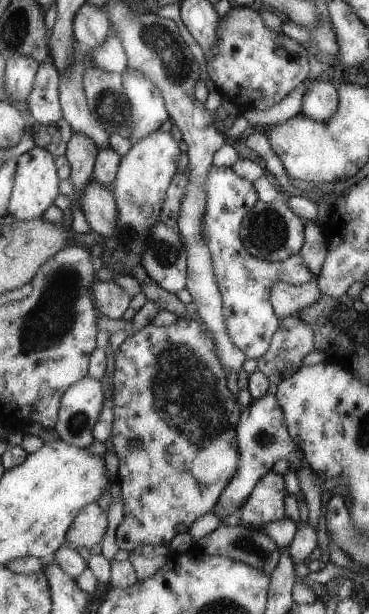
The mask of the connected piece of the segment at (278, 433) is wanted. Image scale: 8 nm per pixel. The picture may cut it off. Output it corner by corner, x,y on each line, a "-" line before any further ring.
269,393
261,399
252,400
243,410
240,425
237,428
237,440
237,444
241,446
241,466
238,467
237,477
229,482
228,489
224,491
213,511
217,516
219,512
223,512
223,516
229,516
235,510
240,510
255,490
257,480
262,478
265,472
271,470
276,460
287,461
289,470
296,474
305,464
305,454
297,438
293,438
289,430
287,418
285,418
285,412
277,393

